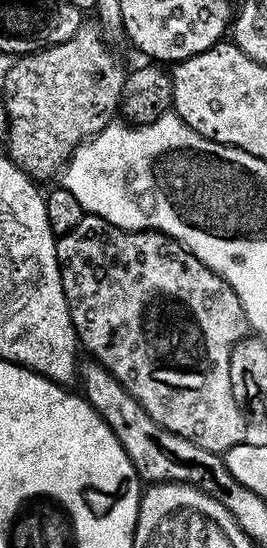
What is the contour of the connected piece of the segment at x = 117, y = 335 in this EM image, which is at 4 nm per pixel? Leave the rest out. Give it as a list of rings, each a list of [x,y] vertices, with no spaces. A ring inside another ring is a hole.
[[[85,214],[82,222],[78,222],[72,232],[57,239],[56,257],[60,263],[62,286],[77,337],[86,338],[86,328],[92,324],[92,330],[96,330],[96,342],[100,344],[102,336],[102,342],[108,348],[106,352],[114,354],[116,348],[120,352],[134,346],[134,340],[140,336],[140,328],[146,328],[142,324],[146,312],[174,312],[174,328],[184,328],[182,438],[194,442],[194,446],[202,446],[202,450],[221,454],[249,439],[249,421],[230,386],[230,354],[238,341],[249,335],[250,329],[239,298],[217,272],[211,272],[193,252],[189,252],[164,232],[125,232],[91,214]]]

